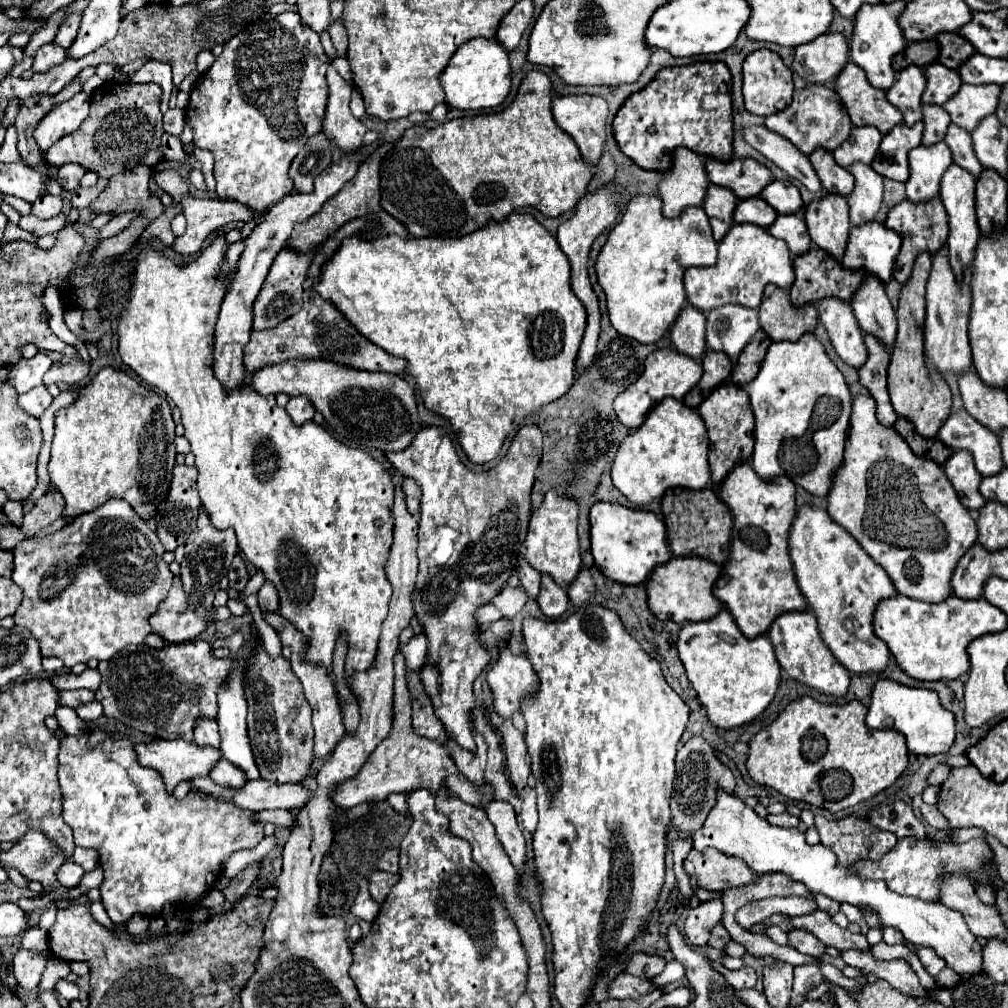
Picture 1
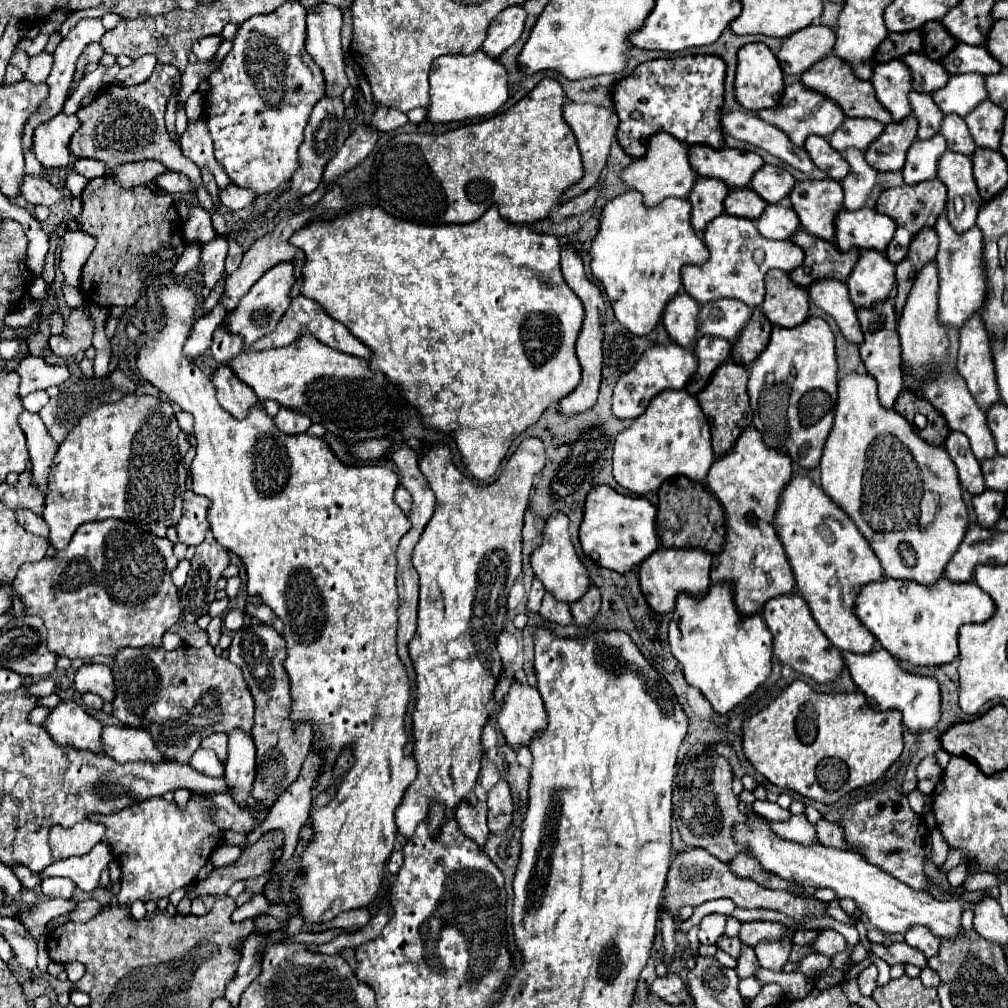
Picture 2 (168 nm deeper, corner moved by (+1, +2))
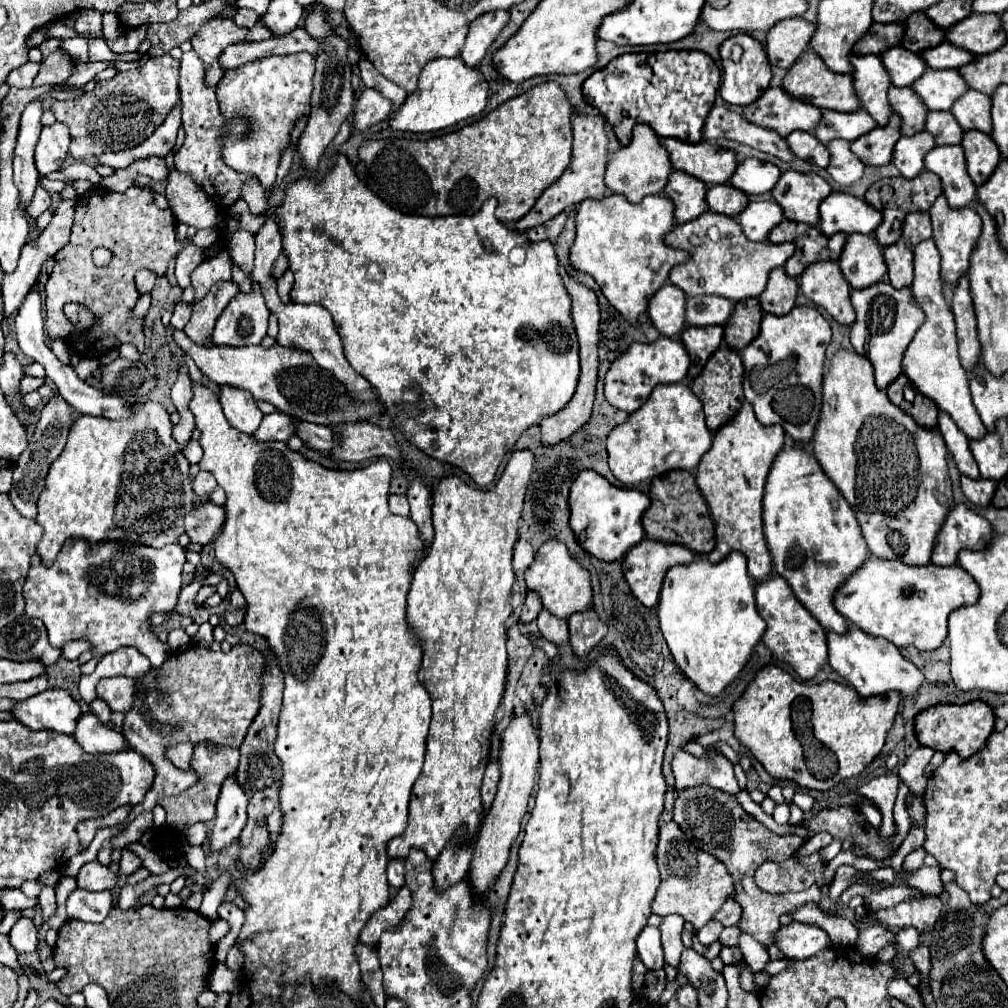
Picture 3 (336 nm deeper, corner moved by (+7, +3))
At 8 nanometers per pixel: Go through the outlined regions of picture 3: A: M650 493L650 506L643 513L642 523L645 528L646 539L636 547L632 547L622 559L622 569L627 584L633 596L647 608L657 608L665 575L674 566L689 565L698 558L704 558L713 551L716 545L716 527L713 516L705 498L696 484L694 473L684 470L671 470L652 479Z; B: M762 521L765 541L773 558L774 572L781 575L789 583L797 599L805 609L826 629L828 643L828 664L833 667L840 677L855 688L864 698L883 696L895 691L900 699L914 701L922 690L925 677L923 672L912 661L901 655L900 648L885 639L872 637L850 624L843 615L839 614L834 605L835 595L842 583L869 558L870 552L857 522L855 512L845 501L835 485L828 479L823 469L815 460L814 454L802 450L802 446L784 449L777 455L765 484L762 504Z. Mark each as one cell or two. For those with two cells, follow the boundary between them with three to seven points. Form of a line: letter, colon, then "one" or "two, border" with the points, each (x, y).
A: two, border (646, 538), (683, 544), (690, 548), (697, 558)
B: two, border (850, 624), (848, 629), (842, 634), (831, 631), (827, 632)

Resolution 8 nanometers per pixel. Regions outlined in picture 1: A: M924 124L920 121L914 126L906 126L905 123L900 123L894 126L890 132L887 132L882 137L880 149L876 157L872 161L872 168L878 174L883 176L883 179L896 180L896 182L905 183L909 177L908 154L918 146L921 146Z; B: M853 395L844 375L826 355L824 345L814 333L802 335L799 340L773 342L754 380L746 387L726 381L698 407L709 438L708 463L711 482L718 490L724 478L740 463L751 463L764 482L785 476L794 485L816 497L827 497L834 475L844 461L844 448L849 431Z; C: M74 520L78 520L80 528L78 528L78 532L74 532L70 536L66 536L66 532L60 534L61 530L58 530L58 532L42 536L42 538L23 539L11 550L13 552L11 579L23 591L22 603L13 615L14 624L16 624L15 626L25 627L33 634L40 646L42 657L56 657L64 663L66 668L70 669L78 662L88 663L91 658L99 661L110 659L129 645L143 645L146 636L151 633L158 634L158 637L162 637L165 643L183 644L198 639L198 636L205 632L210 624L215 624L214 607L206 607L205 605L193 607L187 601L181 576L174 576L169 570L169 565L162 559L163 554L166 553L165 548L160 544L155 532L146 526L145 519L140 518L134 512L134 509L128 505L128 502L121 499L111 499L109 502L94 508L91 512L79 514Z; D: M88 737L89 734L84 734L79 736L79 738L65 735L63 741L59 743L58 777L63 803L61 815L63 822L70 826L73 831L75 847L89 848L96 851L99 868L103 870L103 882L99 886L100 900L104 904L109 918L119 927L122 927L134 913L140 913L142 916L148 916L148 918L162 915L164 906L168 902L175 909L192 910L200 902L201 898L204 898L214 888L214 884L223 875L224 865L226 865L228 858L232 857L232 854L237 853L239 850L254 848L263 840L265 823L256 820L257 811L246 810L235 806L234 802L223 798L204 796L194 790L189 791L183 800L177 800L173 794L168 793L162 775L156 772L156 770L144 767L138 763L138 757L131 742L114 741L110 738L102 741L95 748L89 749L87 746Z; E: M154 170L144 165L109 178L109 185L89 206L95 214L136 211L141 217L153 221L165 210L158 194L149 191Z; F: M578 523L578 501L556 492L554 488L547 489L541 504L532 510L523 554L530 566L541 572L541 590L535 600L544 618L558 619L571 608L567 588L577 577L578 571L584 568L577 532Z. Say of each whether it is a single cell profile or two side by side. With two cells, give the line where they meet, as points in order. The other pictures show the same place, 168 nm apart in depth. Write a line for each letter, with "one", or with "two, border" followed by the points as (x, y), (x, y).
A: one
B: two, border (745, 387), (754, 418), (754, 442), (750, 461)
C: two, border (174, 576), (165, 597), (148, 617), (151, 632)
D: one
E: one
F: two, border (541, 573), (547, 573), (566, 588)

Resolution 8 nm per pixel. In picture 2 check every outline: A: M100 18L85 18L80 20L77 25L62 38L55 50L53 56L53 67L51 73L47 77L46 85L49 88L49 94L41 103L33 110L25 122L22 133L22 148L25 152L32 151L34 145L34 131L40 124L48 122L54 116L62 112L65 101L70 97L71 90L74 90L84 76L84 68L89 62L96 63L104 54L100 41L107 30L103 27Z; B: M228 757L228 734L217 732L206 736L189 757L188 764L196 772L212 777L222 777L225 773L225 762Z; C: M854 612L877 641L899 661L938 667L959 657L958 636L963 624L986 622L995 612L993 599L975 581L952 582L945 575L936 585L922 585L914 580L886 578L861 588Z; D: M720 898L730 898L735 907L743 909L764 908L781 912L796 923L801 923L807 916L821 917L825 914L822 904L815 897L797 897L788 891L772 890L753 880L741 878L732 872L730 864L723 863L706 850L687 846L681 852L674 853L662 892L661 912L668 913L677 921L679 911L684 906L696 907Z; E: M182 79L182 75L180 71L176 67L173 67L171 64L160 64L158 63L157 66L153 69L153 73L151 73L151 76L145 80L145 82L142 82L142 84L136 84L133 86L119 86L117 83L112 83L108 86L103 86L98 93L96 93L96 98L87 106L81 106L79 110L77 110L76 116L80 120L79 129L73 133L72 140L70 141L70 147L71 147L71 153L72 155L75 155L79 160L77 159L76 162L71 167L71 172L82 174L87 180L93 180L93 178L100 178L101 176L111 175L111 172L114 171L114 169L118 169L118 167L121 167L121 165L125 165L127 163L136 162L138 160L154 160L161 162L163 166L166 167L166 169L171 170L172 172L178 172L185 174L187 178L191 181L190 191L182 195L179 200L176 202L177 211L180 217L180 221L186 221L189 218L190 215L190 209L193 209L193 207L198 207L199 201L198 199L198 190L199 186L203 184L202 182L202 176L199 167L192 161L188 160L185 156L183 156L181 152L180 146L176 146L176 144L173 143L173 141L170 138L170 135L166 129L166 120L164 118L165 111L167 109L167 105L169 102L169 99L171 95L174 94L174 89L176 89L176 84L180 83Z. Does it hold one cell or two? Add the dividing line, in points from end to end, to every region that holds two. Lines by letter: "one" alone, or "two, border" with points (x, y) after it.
A: two, border (99, 43), (89, 43), (78, 56), (71, 84), (72, 89)
B: two, border (200, 747), (211, 749), (224, 764)
C: one
D: one
E: two, border (79, 159), (81, 157), (99, 159), (105, 165), (106, 174)

